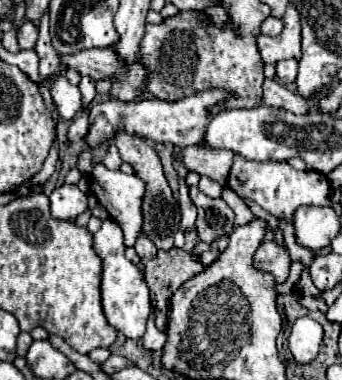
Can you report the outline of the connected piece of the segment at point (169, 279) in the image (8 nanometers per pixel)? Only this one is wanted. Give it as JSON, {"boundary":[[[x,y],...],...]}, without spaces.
{"boundary":[[[180,248],[172,250],[158,250],[156,258],[142,260],[146,266],[144,278],[150,288],[154,314],[156,314],[156,328],[166,332],[168,328],[168,310],[172,294],[192,276],[206,270],[198,256],[192,256]]]}

